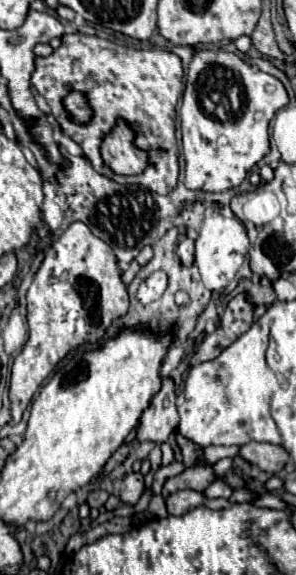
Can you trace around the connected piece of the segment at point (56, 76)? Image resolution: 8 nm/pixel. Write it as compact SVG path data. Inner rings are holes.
M65 34L61 46L47 58L35 60L35 72L31 84L47 100L61 130L81 146L83 156L93 168L119 182L139 184L155 194L169 194L177 186L179 164L177 164L177 140L175 140L176 107L183 94L183 66L181 58L167 50L135 50L119 46L115 42L85 36ZM69 92L81 92L93 106L89 122L77 124L71 120L63 106L63 98ZM117 120L125 120L135 130L135 146L145 150L149 156L147 168L137 176L119 176L101 160L99 146L103 138L115 128Z

